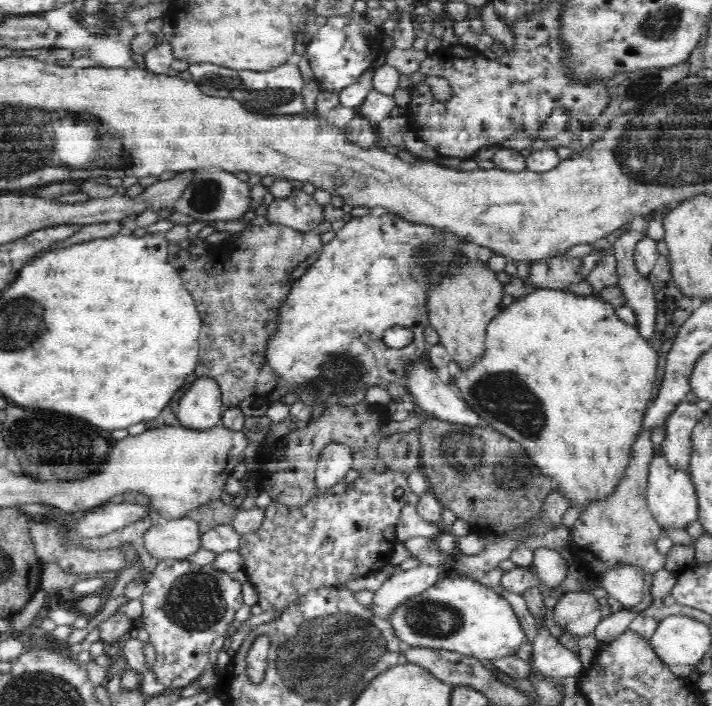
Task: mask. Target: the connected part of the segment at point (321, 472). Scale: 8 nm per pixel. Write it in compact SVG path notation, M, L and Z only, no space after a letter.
M342 443L327 444L319 456L315 468L315 483L320 490L324 490L343 480L352 468L351 448Z

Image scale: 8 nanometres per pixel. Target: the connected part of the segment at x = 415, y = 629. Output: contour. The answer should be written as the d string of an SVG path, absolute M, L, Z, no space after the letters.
M444 572L440 580L422 592L419 596L405 601L389 617L394 632L402 642L410 647L428 647L452 652L460 651L462 655L477 658L478 661L499 659L516 654L518 649L525 648L526 633L520 625L513 607L500 594L496 594L488 584L473 578L460 577L460 574Z

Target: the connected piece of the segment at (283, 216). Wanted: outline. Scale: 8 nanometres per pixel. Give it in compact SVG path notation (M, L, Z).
M294 189L288 197L282 199L276 198L268 205L265 217L272 224L282 224L300 232L310 232L313 231L318 224L324 222L325 219L322 210L324 210L324 206L317 204L312 195L309 196L302 190Z

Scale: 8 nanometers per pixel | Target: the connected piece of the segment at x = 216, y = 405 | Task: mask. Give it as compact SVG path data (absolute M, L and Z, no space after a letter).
M200 376L181 396L176 408L177 424L184 428L212 428L221 425L223 400L219 384L210 376Z

